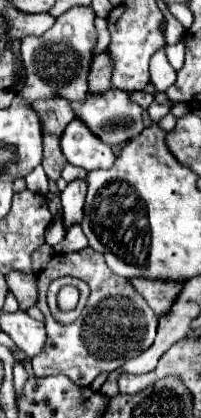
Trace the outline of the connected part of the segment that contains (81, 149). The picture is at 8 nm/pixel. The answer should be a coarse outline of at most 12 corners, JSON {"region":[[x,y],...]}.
{"region":[[78,119],[60,143],[68,163],[86,171],[110,169],[112,147]]}

